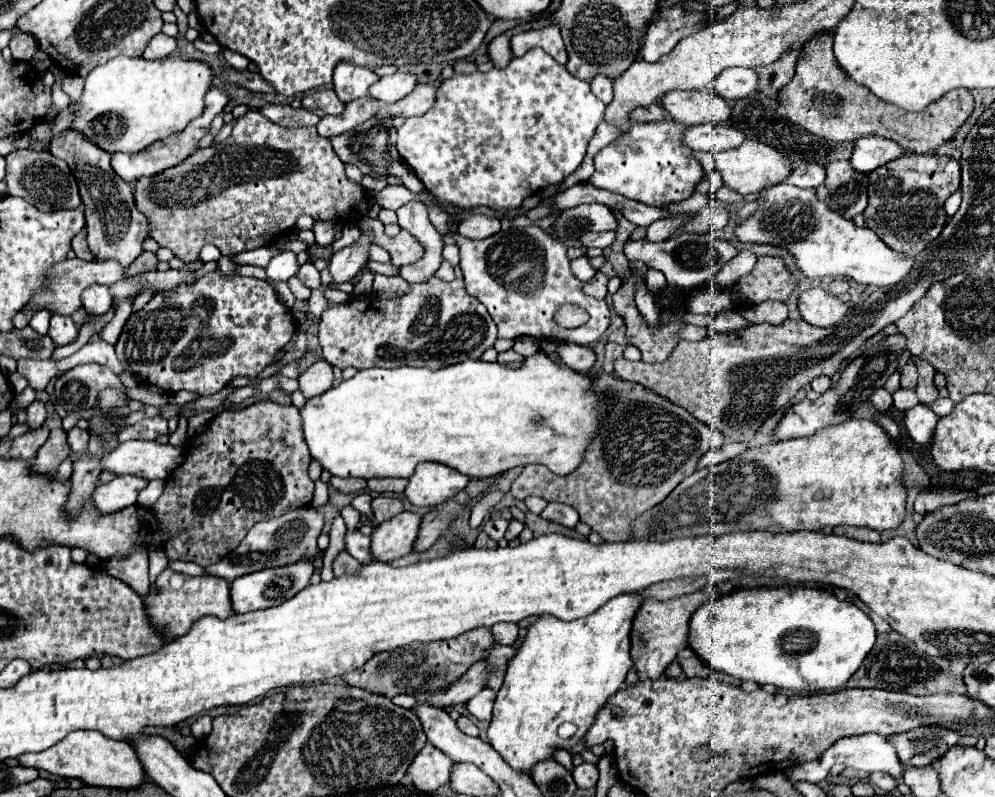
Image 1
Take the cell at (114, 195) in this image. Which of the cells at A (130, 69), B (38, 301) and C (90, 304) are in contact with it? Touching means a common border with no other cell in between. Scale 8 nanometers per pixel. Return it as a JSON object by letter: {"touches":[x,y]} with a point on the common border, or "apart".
{"A":{"touches":[90,141]},"B":{"touches":[113,259]},"C":"apart"}

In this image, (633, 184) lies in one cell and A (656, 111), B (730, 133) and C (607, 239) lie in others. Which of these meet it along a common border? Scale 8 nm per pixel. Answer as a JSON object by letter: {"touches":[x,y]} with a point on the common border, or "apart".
{"A":{"touches":[649,121]},"B":{"touches":[685,143]},"C":"apart"}

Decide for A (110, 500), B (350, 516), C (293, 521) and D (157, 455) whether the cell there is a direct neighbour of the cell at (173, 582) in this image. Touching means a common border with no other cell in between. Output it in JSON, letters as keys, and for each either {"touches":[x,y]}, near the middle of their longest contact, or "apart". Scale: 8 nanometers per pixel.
{"A":"apart","B":"apart","C":{"touches":[219,576]},"D":"apart"}

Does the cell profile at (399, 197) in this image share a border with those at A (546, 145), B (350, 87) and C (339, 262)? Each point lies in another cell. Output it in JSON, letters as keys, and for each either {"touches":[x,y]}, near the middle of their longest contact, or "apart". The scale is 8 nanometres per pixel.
{"A":{"touches":[431,193]},"B":"apart","C":"apart"}

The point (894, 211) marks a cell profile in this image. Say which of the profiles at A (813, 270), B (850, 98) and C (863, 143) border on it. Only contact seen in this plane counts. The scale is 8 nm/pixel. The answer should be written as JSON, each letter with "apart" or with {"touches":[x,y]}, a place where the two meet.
{"A":{"touches":[887,244]},"B":{"touches":[922,153]},"C":{"touches":[887,162]}}

